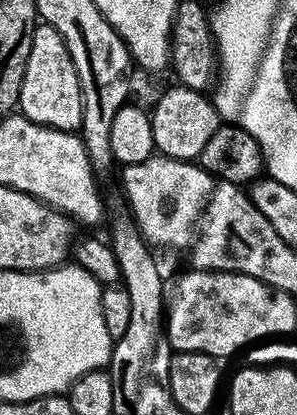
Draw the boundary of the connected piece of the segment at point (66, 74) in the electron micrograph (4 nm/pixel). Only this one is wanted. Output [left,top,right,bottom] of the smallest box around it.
[20,25,86,133]

